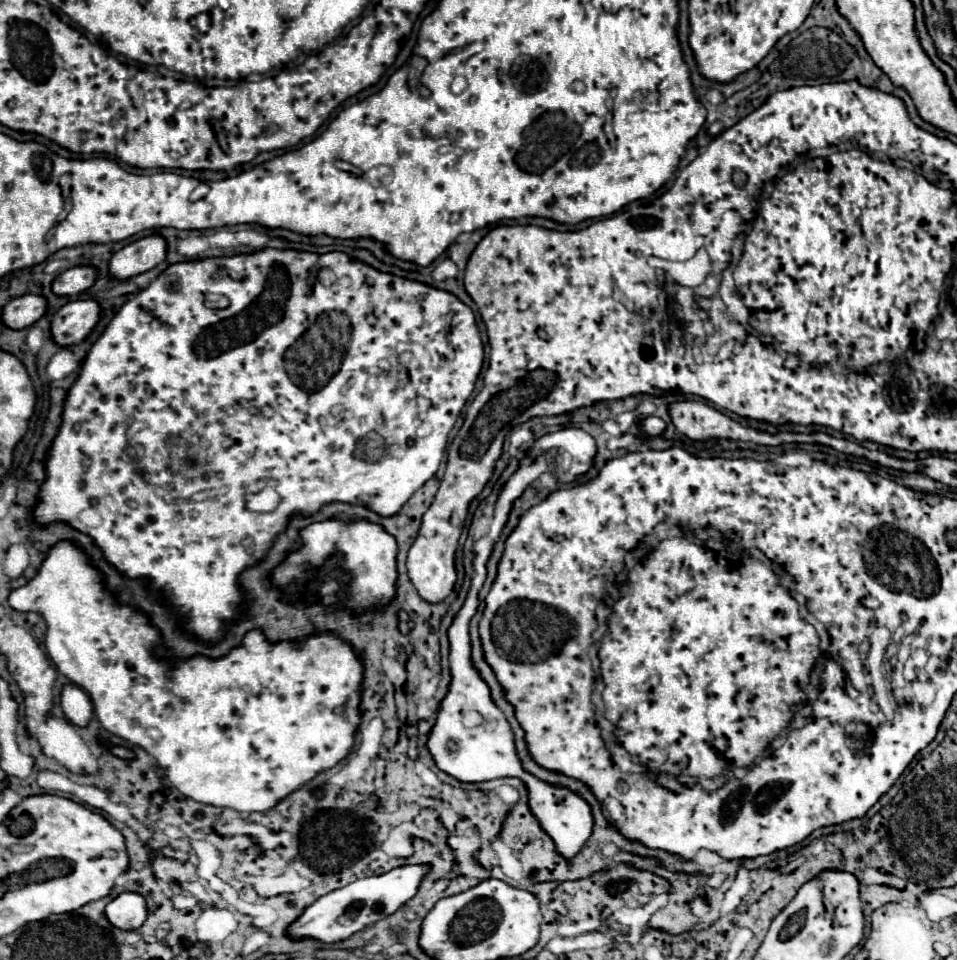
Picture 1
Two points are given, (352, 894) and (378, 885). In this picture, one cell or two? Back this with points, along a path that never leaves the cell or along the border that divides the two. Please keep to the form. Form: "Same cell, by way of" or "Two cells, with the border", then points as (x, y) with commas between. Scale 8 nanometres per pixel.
Same cell, by way of (365, 893)

